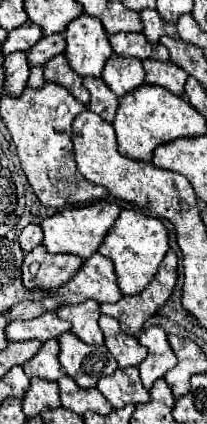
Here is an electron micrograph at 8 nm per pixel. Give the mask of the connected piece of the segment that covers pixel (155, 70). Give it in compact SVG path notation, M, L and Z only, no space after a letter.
M144 59L142 63L146 69L146 83L166 87L176 95L184 95L184 83L188 79L188 73L184 73L184 69L180 69L178 65L172 65L172 61Z

